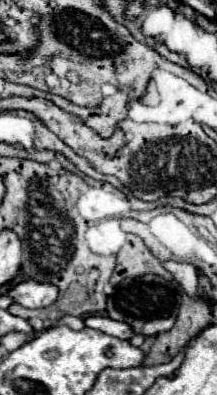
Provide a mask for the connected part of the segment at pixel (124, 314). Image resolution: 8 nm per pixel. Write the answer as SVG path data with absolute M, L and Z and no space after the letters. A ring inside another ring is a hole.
M144 274L138 278L126 278L122 280L116 288L114 294L108 298L108 316L114 320L122 320L122 322L130 322L130 326L134 326L136 334L144 334L144 336L156 336L160 332L166 332L174 326L176 316L178 316L178 304L180 304L180 296L178 296L180 286L172 280L164 280L162 276L156 274Z

